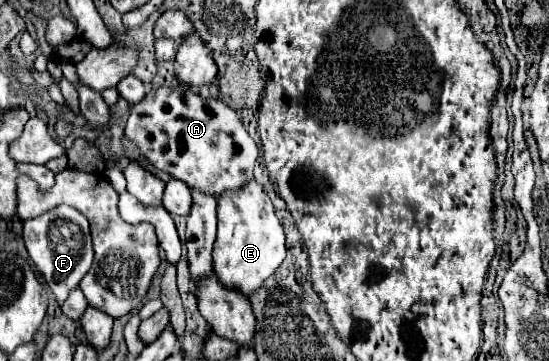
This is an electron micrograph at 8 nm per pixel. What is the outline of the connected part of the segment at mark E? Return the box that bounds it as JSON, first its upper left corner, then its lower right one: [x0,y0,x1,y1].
[213,179,287,295]

